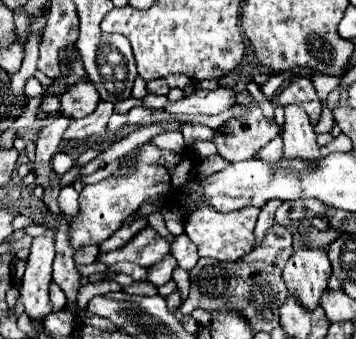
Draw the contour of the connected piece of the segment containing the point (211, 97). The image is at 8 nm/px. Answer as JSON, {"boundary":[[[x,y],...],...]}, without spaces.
{"boundary":[[[217,88],[213,92],[197,90],[183,100],[169,102],[163,108],[173,114],[221,114],[237,104],[233,88]]]}

